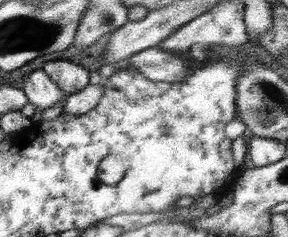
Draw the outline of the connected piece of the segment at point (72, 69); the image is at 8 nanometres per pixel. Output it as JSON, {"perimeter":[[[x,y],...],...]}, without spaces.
{"perimeter":[[[67,59],[47,61],[42,69],[61,90],[75,94],[89,84],[89,71]]]}

